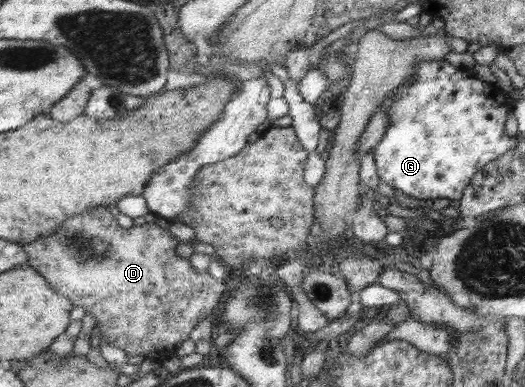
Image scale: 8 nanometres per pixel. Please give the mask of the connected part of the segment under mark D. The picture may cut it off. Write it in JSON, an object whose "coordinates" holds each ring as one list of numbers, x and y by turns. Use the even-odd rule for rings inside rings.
{"coordinates":[[99,206,65,219,61,227,49,235,22,244,22,247,24,255,27,255,26,264,39,272,53,291,65,295,73,306,82,307,84,313,93,317,100,341,119,347,127,355,141,355,163,362,189,338,197,323,213,313,213,307,228,289,227,282,217,281,207,272,197,273,188,259,177,257,175,247,179,243,167,228,161,228,155,222,121,228,106,207]]}

